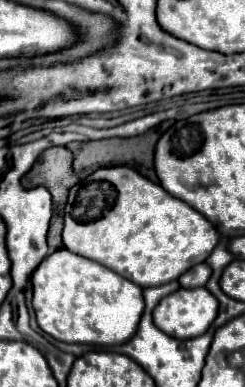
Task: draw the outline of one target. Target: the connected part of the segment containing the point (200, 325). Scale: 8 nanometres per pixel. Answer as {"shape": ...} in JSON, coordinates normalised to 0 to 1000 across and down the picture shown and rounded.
{"shape":[[[837,742],[731,747],[657,773],[624,804],[624,829],[714,876],[780,876],[845,855],[886,819],[886,798],[894,778]]]}

